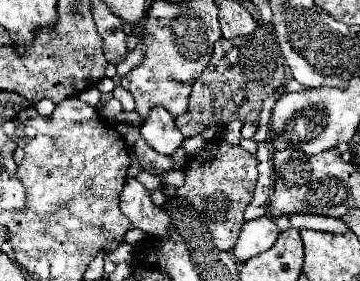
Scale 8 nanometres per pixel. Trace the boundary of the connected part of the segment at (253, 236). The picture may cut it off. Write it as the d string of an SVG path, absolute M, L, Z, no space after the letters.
M258 217L258 219L246 221L236 245L232 247L232 255L236 257L236 261L244 263L250 257L256 257L268 251L276 243L278 233L280 229L270 217Z

